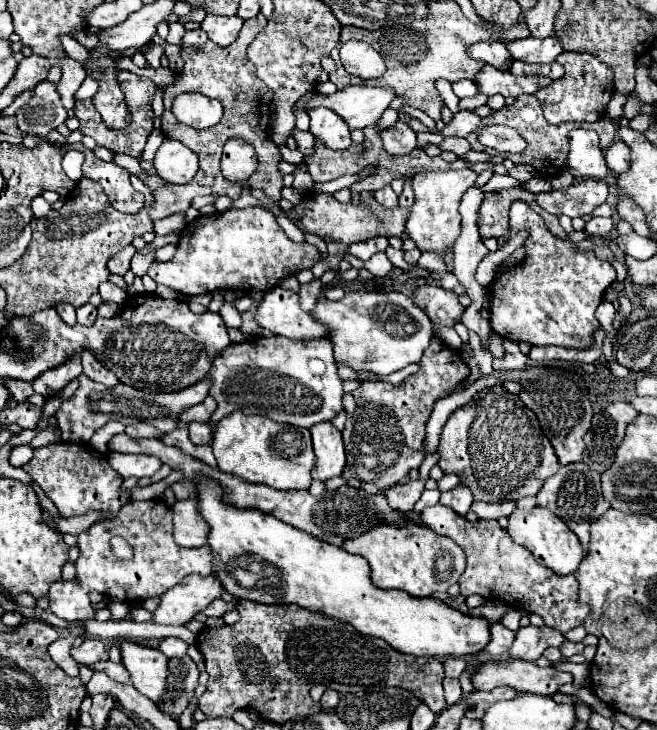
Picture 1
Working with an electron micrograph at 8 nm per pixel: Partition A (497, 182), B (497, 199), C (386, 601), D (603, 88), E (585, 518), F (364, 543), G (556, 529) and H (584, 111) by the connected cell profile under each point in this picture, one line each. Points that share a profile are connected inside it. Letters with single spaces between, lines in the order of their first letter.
A
B
C
D H
E
F
G

